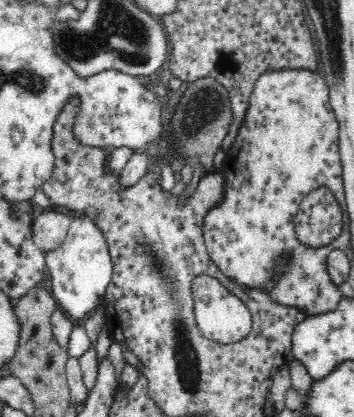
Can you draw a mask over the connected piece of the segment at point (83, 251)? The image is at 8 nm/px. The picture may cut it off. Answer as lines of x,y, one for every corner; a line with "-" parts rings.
75,218
69,226
65,241
56,250
47,255
47,266
50,270
51,296
58,309
69,320
80,322
86,315
104,303
110,281
113,275
112,259
104,237
92,221

